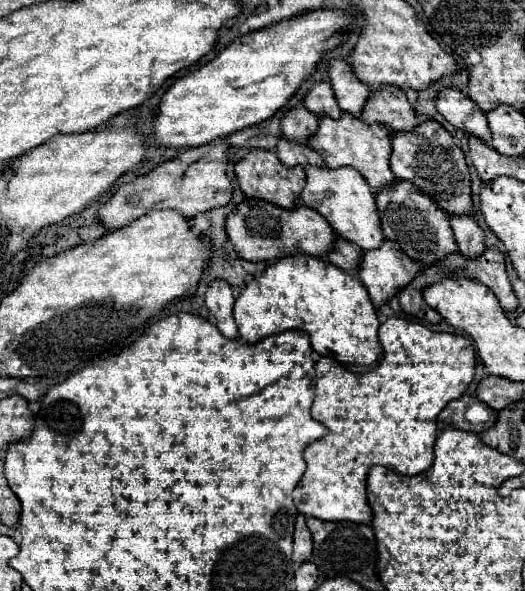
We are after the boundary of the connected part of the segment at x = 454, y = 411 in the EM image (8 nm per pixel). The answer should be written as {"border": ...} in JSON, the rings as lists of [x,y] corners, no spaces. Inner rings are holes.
{"border":[[[462,396],[462,398],[450,402],[450,406],[446,406],[438,416],[438,430],[444,430],[446,426],[454,426],[458,430],[468,430],[468,432],[480,434],[486,428],[486,424],[470,424],[464,418],[466,408],[470,404],[474,404],[474,398],[470,398],[470,396]]]}

